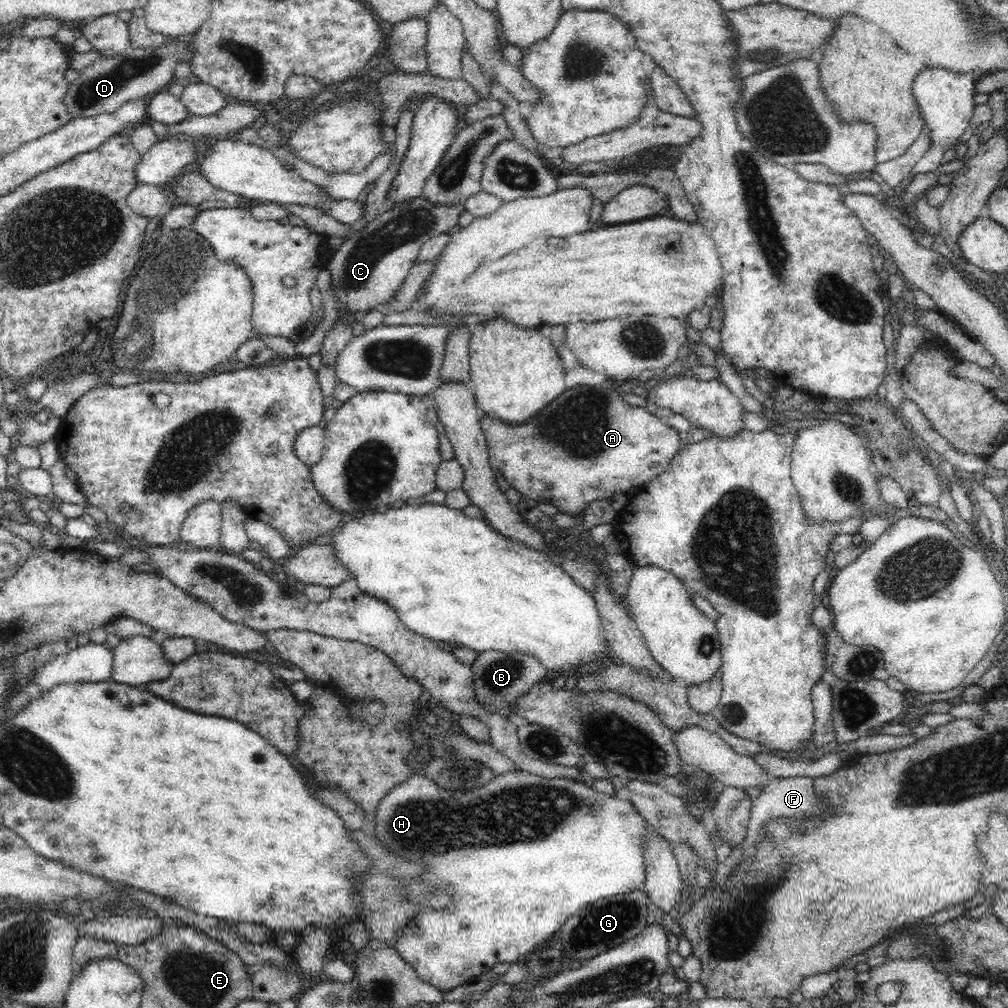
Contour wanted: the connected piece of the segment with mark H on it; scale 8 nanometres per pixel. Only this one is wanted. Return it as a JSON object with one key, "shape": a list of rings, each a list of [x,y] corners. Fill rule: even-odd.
{"shape":[[[420,774],[408,777],[403,783],[395,786],[379,802],[376,818],[376,838],[388,849],[394,850],[412,860],[426,860],[428,870],[424,876],[430,878],[430,884],[450,884],[456,894],[456,906],[450,910],[416,911],[415,920],[418,920],[418,928],[411,933],[404,928],[397,932],[395,949],[401,957],[414,969],[416,975],[432,988],[440,991],[451,990],[458,986],[473,982],[475,978],[492,971],[492,966],[498,962],[523,962],[526,954],[534,948],[542,947],[554,932],[581,909],[602,899],[610,899],[613,896],[632,891],[645,890],[645,844],[649,841],[650,826],[648,821],[640,816],[635,808],[634,801],[621,800],[616,795],[608,795],[592,789],[588,782],[581,782],[565,778],[549,778],[546,776],[526,774],[496,775],[492,784],[486,784],[472,792],[446,792],[438,790],[428,778]]]}

